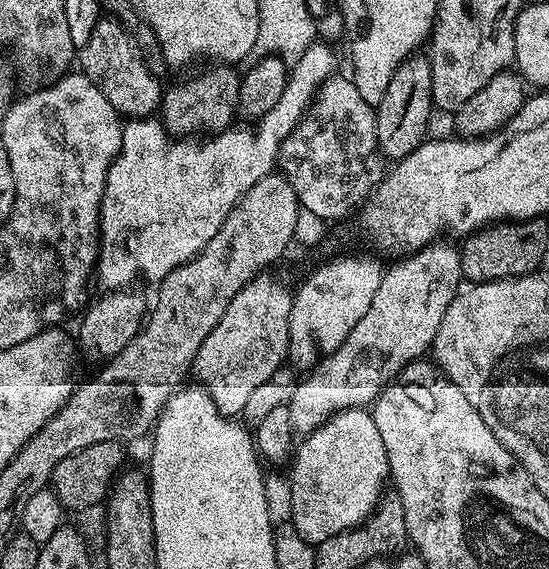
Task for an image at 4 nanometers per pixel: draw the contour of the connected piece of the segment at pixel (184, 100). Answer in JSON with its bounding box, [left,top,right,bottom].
[161,65,240,137]

